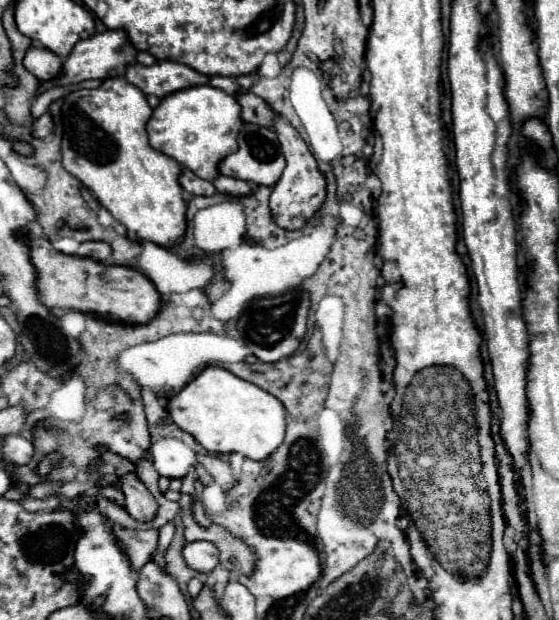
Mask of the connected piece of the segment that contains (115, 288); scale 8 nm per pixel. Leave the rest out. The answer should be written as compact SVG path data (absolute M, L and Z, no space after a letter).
M31 232L19 234L19 236L23 236L23 240L29 244L31 264L35 266L35 272L37 272L37 278L35 278L37 298L45 306L57 306L57 308L67 308L75 312L89 312L89 314L107 316L109 320L127 322L127 324L133 324L133 322L145 324L159 312L161 294L157 292L155 284L151 284L149 288L151 280L143 276L139 270L61 254L49 244L49 240L35 236Z

